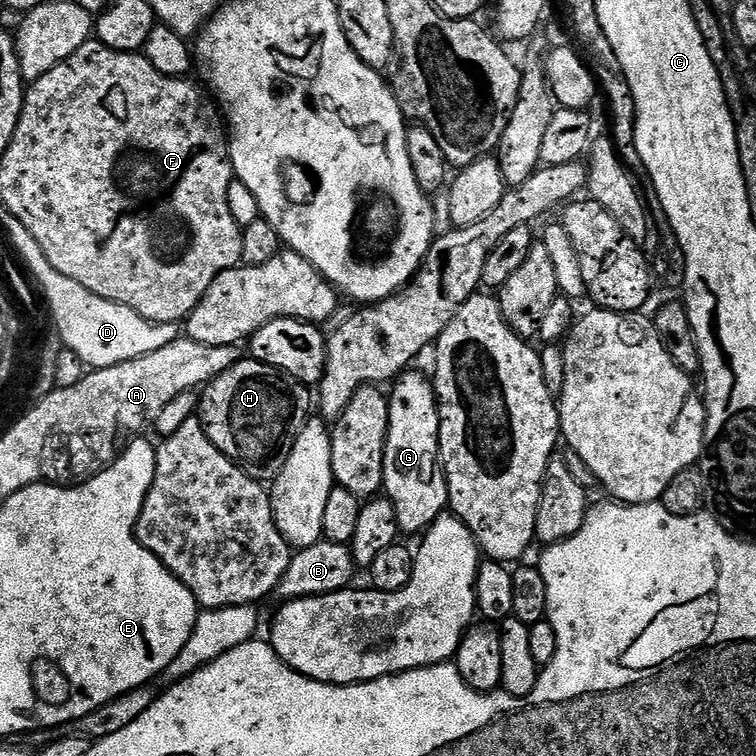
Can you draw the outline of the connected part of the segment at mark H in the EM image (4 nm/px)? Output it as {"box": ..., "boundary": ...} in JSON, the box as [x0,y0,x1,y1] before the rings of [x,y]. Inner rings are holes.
{"box":[198,358,314,482],"boundary":[[[241,358],[230,370],[205,384],[198,396],[198,415],[204,432],[222,455],[235,460],[250,478],[271,482],[286,466],[302,426],[310,419],[314,396],[309,385],[292,379],[274,366]]]}

